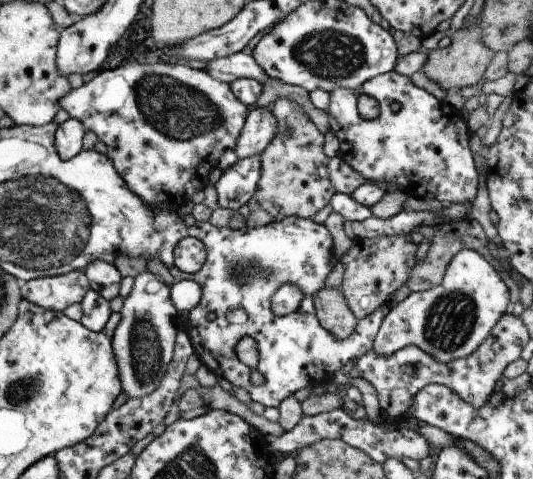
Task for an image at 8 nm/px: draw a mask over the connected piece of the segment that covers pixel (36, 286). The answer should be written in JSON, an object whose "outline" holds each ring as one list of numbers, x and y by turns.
{"outline":[[84,270,35,278,20,286,22,299,52,312,62,312,73,303,81,303,89,290,90,283]]}

